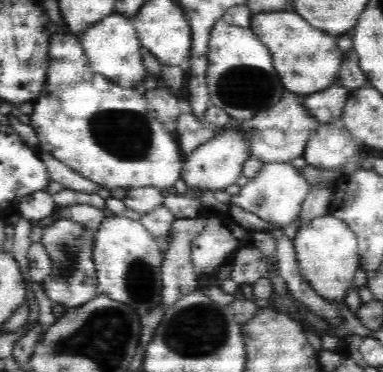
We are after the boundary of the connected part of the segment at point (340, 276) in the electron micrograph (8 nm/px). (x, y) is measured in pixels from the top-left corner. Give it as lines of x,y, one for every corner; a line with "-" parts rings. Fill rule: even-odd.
331,212
318,217
307,224
293,226
292,241
300,271
320,297
333,303
343,302
360,266
358,238
349,225

